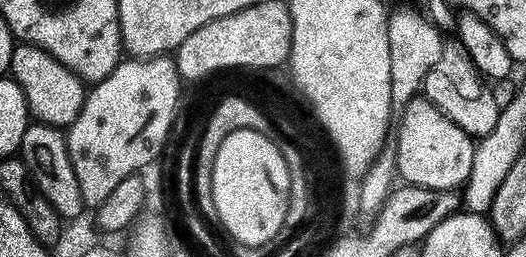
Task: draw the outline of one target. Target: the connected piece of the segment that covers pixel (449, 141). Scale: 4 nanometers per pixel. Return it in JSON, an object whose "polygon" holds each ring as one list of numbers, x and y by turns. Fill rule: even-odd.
{"polygon":[[425,96,413,98,400,111,396,122,398,146,393,147,396,174,403,183,426,189,458,190,465,186,472,172,475,139,453,123]]}

